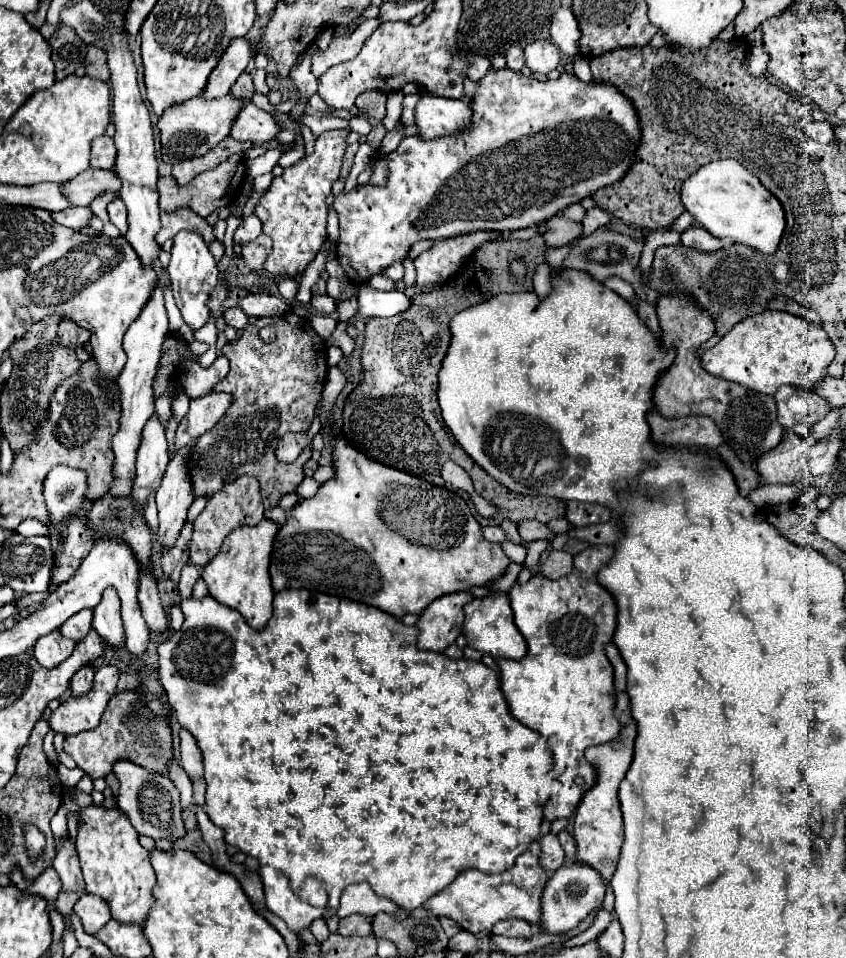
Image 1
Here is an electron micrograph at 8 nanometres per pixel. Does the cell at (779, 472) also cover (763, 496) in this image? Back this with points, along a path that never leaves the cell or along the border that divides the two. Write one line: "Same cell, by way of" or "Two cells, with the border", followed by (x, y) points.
Two cells, with the border (761, 484), (787, 485), (794, 484), (795, 482), (803, 480)

